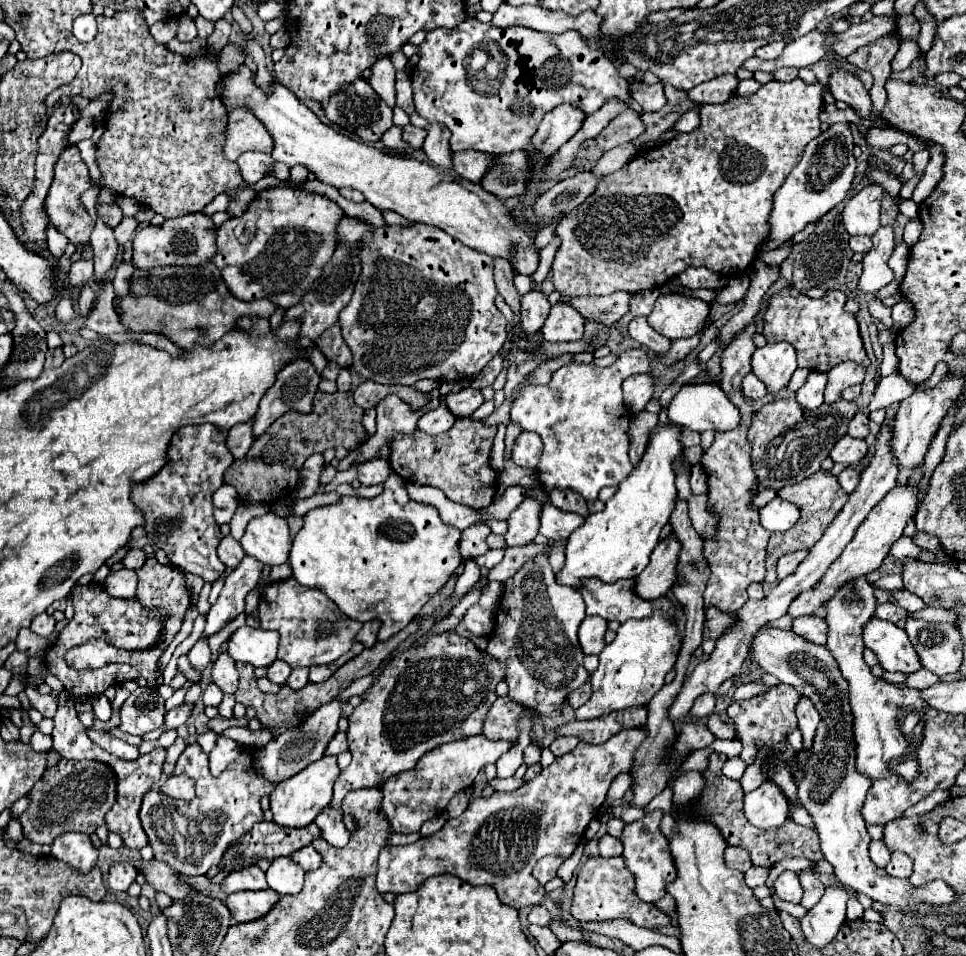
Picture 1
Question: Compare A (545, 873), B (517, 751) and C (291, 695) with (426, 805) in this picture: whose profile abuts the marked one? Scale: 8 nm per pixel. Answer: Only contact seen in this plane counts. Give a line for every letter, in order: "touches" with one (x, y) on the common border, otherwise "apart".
A: apart
B: touches (504, 752)
C: apart

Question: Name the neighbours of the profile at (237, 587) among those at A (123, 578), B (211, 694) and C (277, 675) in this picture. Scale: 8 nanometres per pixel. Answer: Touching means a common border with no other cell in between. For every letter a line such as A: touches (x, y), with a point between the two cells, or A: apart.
A: apart
B: apart
C: apart

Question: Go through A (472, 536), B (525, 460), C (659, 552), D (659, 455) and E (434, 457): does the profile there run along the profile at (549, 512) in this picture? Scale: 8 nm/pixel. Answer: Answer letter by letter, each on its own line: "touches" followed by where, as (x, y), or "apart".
A: apart
B: apart
C: apart
D: touches (575, 529)
E: apart

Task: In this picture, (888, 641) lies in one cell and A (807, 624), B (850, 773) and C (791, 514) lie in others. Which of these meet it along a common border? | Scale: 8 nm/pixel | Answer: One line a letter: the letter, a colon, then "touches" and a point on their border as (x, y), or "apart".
A: apart
B: apart
C: apart

